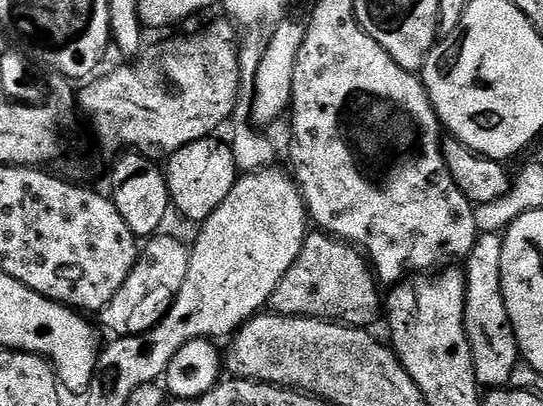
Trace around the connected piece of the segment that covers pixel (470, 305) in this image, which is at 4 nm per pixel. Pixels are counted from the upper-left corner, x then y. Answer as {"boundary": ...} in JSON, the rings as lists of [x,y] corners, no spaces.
{"boundary":[[[481,233],[462,266],[466,280],[464,327],[474,356],[474,372],[481,388],[507,387],[510,372],[514,372],[517,362],[521,361],[520,345],[516,343],[506,312],[506,300],[502,296],[503,243],[499,233]]]}

